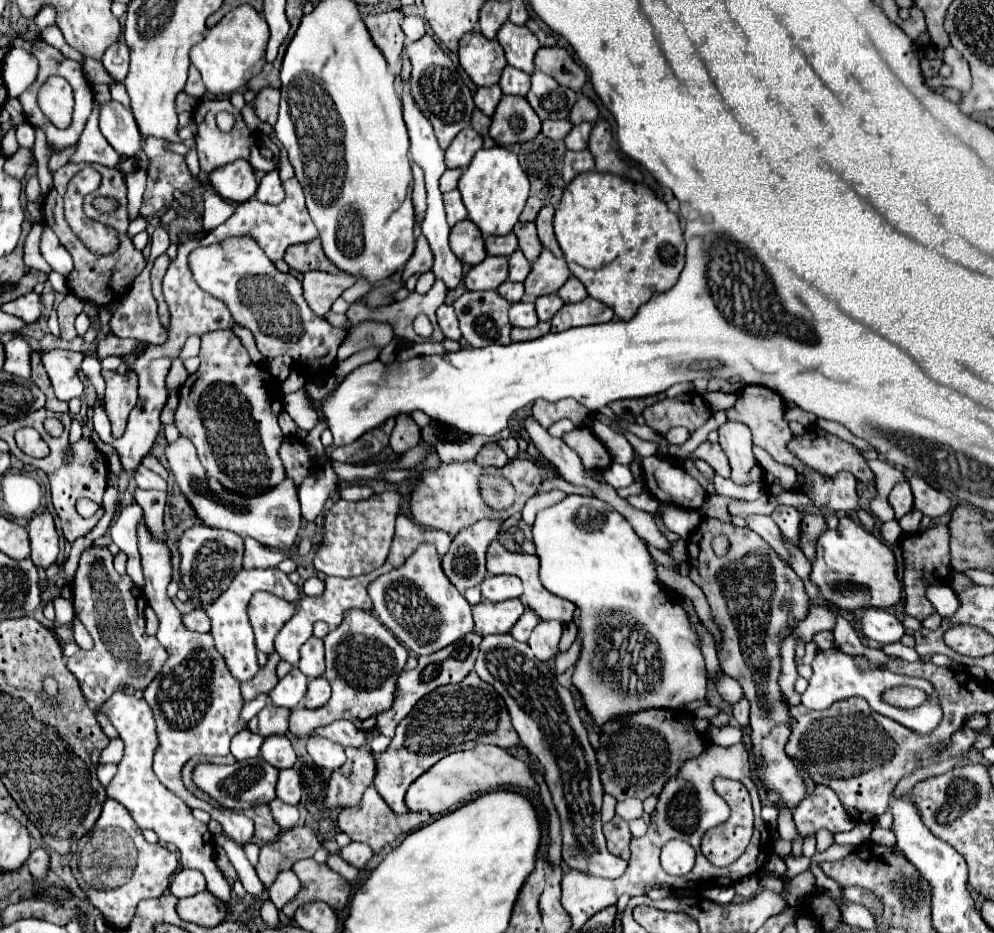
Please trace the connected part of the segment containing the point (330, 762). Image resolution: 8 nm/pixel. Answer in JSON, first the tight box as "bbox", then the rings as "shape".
{"bbox":[307,736,345,770],"shape":[[[311,736],[307,740],[307,752],[313,758],[313,762],[321,768],[335,770],[345,762],[345,752],[343,746],[337,742],[331,742],[323,736]]]}

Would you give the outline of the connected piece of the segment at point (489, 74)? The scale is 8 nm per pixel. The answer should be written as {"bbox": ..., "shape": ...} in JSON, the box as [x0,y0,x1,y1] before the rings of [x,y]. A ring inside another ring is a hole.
{"bbox":[459,30,507,86],"shape":[[[471,30],[461,38],[459,62],[477,86],[497,84],[501,70],[507,66],[501,44],[487,40],[479,30]]]}

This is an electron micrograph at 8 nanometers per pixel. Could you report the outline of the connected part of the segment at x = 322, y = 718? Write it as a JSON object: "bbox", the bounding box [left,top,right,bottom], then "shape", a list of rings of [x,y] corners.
{"bbox":[289,612,409,736],"shape":[[[345,612],[343,622],[325,636],[325,678],[329,680],[333,694],[321,708],[293,710],[289,718],[289,730],[297,736],[305,736],[319,726],[341,718],[351,720],[363,732],[373,730],[377,714],[387,712],[389,706],[393,706],[397,678],[405,668],[407,656],[409,654],[405,646],[371,612]]]}

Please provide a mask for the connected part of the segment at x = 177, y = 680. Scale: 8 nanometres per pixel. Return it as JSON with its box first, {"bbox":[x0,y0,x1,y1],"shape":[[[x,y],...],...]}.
{"bbox":[137,520,253,844],"shape":[[[143,520],[137,526],[137,540],[139,540],[139,554],[145,576],[145,596],[149,606],[155,610],[159,618],[157,640],[169,654],[167,662],[161,668],[161,674],[153,678],[143,696],[153,710],[157,722],[157,736],[159,736],[153,770],[157,778],[173,794],[177,794],[189,808],[199,808],[209,812],[211,818],[223,826],[225,836],[229,836],[237,844],[247,844],[253,838],[253,822],[245,814],[225,808],[213,808],[205,800],[199,800],[193,792],[185,788],[181,778],[181,770],[189,758],[229,754],[231,736],[245,728],[245,724],[239,720],[239,712],[243,708],[239,682],[229,674],[229,670],[225,670],[225,662],[217,654],[211,634],[199,634],[187,630],[181,622],[181,612],[167,596],[167,586],[171,582],[169,548],[149,532]]]}

